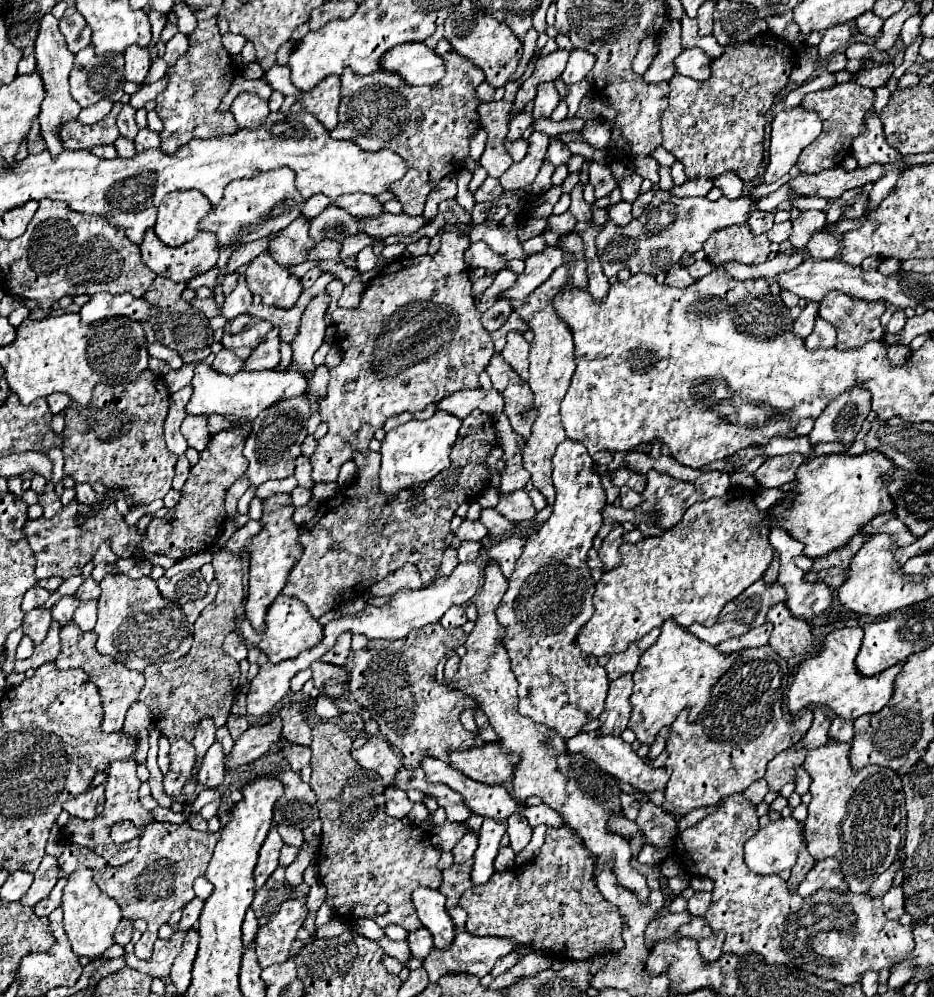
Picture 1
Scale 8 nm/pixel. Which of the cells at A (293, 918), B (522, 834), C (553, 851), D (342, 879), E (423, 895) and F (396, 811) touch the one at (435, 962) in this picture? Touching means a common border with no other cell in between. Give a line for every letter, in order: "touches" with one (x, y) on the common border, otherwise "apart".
A: apart
B: apart
C: touches (492, 935)
D: apart
E: touches (450, 942)
F: apart

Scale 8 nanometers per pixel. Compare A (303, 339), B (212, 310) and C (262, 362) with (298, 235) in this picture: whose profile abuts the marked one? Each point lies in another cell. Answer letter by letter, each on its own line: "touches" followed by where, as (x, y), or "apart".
A: apart
B: apart
C: apart

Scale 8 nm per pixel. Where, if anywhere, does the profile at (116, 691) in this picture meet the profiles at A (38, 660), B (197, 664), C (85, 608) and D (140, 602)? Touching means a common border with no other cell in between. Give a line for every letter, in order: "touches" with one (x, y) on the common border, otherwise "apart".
A: touches (59, 643)
B: touches (142, 686)
C: touches (80, 628)
D: touches (112, 657)

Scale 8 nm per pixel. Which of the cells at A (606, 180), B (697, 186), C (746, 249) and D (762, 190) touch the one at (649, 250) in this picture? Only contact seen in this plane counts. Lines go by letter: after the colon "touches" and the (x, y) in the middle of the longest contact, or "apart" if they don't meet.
A: apart
B: touches (684, 196)
C: touches (723, 229)
D: touches (773, 191)

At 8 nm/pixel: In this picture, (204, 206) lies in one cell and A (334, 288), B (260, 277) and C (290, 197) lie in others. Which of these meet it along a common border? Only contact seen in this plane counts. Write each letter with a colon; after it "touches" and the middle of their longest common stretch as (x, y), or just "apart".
A: apart
B: apart
C: touches (203, 217)

